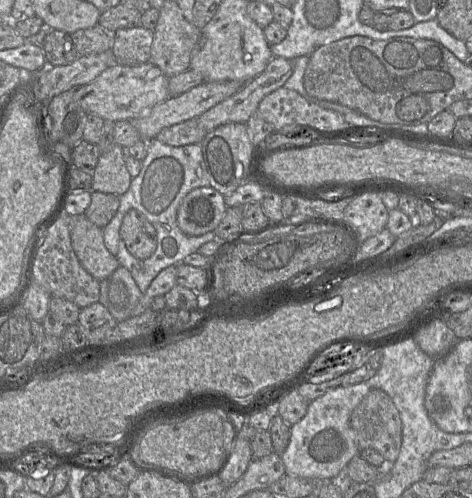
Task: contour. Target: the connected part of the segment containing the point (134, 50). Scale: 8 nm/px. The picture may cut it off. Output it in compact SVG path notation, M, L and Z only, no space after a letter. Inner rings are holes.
M141 25L113 33L113 61L121 66L138 66L151 60L153 31Z

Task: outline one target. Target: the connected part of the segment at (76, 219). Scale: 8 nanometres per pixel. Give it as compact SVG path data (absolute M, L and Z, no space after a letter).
M84 214L70 216L70 237L73 250L82 267L98 281L105 280L120 266L116 256L105 247L103 230L90 222Z

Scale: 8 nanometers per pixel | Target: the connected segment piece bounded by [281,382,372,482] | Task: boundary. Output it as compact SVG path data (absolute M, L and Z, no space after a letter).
M367 382L335 387L309 402L306 415L290 426L290 440L281 454L286 474L315 482L341 477L348 463L360 454L350 417L362 399L372 390Z

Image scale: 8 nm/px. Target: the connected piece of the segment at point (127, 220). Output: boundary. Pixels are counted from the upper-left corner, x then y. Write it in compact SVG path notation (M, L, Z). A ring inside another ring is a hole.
M135 209L124 215L119 235L129 253L139 260L148 259L156 250L157 234L154 226Z

